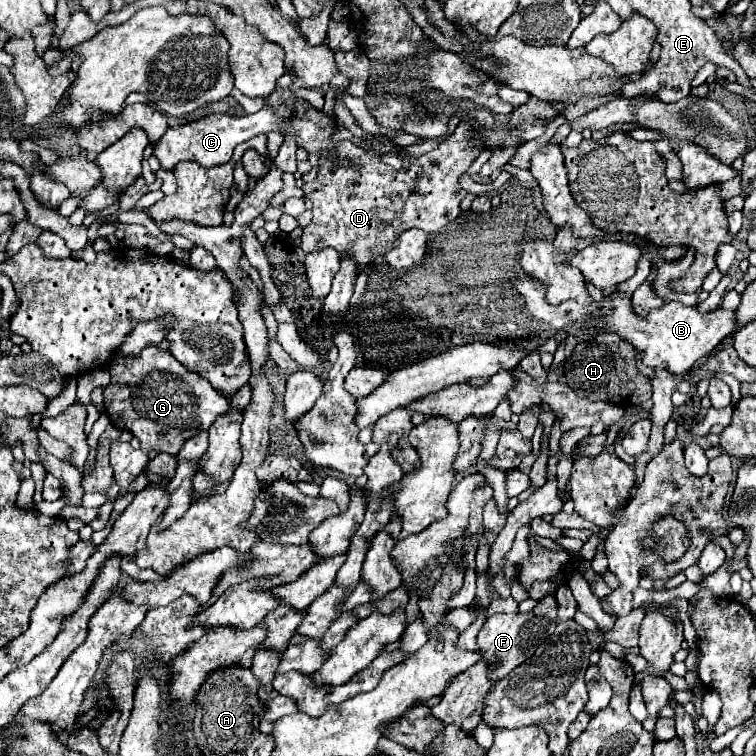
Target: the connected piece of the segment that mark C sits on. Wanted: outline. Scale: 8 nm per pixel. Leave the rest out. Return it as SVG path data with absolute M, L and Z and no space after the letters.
M262 107L258 113L244 115L244 117L212 113L212 115L206 115L206 119L190 121L182 127L170 127L166 131L166 135L162 135L162 139L158 141L158 147L154 147L154 155L158 157L162 167L168 167L168 169L180 161L198 161L202 167L218 167L218 165L224 165L230 161L232 149L238 143L248 141L258 133L270 133L274 123L278 119L286 119L286 115L290 115L290 111L274 113L274 111L270 111L270 107Z

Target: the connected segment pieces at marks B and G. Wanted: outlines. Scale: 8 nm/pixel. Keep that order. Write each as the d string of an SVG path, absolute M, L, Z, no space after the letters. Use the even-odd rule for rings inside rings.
M524 271L516 277L512 287L516 293L524 295L526 309L534 317L552 325L556 331L568 329L568 325L572 325L570 333L574 333L576 327L588 325L588 327L596 327L598 333L616 333L622 339L626 339L628 343L632 343L638 353L644 353L642 361L648 367L668 363L668 371L674 375L686 375L698 361L706 359L722 343L722 339L726 339L728 335L732 335L738 329L736 313L730 309L714 309L714 311L702 315L696 311L696 307L686 307L678 301L670 301L662 309L654 309L650 313L650 317L642 319L642 317L634 315L634 311L630 307L630 297L622 295L622 293L606 295L604 303L592 303L586 307L578 305L578 303L572 305L572 301L568 301L566 305L550 305L544 301L546 287L536 283L534 279L530 279ZM610 301L614 305L612 311L610 311Z
M146 347L138 357L120 359L112 369L112 389L104 389L106 413L118 429L128 429L138 441L142 451L178 455L190 431L204 429L220 417L230 413L230 403L218 395L206 379L178 363L168 351Z

